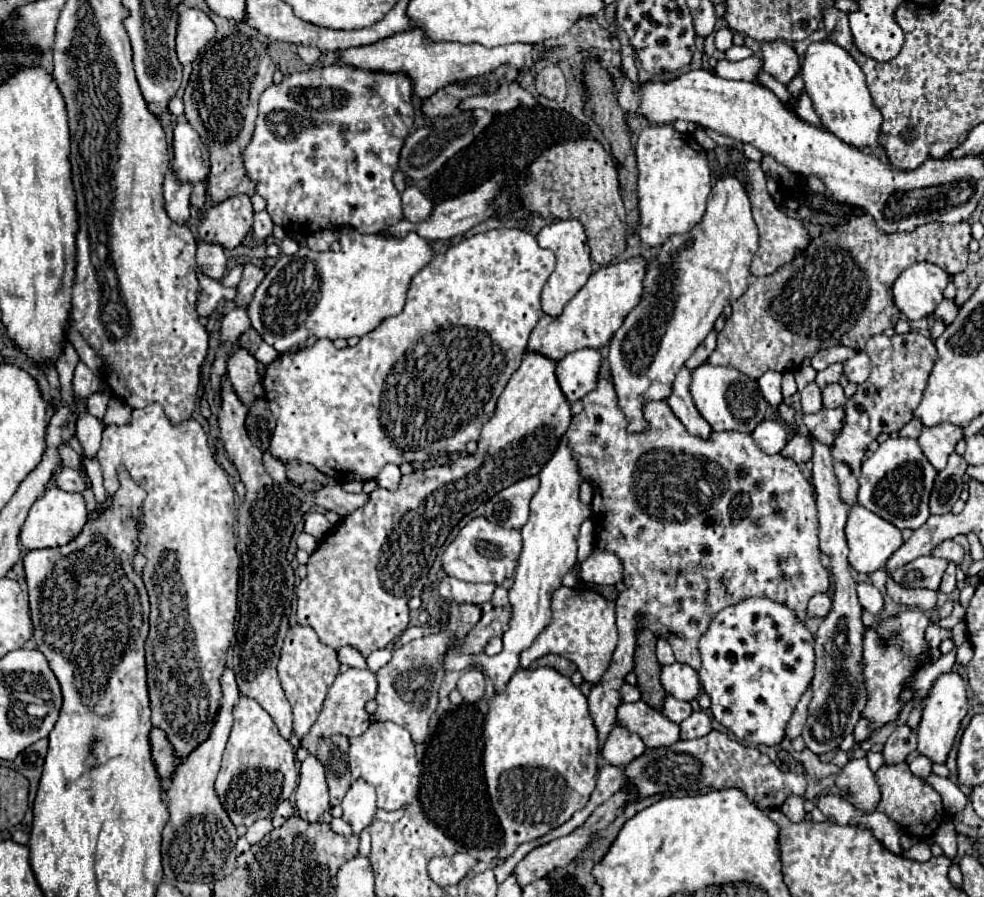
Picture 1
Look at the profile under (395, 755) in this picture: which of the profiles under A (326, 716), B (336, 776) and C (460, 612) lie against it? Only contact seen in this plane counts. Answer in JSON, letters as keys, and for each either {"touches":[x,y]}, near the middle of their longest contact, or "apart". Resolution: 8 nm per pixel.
{"A":{"touches":[363,732]},"B":{"touches":[348,760]},"C":{"touches":[400,726]}}

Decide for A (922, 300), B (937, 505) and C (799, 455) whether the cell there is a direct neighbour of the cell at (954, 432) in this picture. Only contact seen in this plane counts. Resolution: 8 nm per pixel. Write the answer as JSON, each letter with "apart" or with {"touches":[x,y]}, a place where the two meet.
{"A":"apart","B":{"touches":[947,462]},"C":"apart"}

